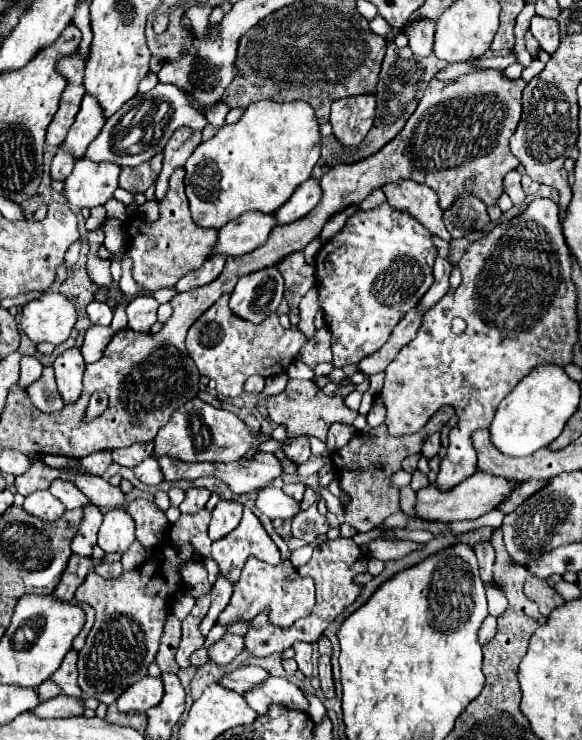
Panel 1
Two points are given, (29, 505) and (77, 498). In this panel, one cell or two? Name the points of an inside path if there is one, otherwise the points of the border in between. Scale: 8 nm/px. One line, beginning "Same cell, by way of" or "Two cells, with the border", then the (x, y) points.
Two cells, with the border (49, 490), (49, 493), (51, 493), (51, 495), (54, 495), (57, 499), (59, 499), (59, 501), (61, 501), (61, 503), (63, 503), (66, 510)

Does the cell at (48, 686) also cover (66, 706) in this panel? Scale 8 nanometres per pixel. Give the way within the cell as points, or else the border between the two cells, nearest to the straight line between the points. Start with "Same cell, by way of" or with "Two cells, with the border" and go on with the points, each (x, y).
Two cells, with the border (40, 704), (44, 703), (45, 701), (48, 701), (49, 699), (54, 699), (55, 697), (58, 697), (59, 695), (61, 695), (62, 692)

